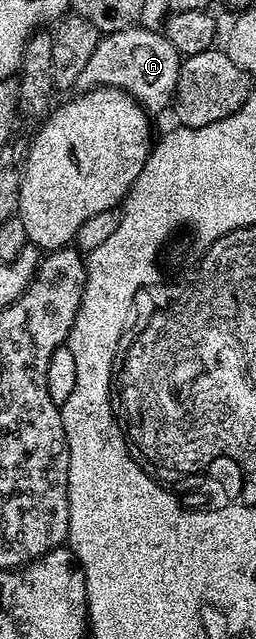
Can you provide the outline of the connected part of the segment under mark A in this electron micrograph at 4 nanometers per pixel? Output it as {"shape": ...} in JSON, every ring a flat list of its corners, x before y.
{"shape":[[143,25,111,31,99,38,88,65,76,77,74,87,79,92,93,91,96,87,119,87,126,91,147,113,162,111,171,106,182,59,161,30,149,31]]}

